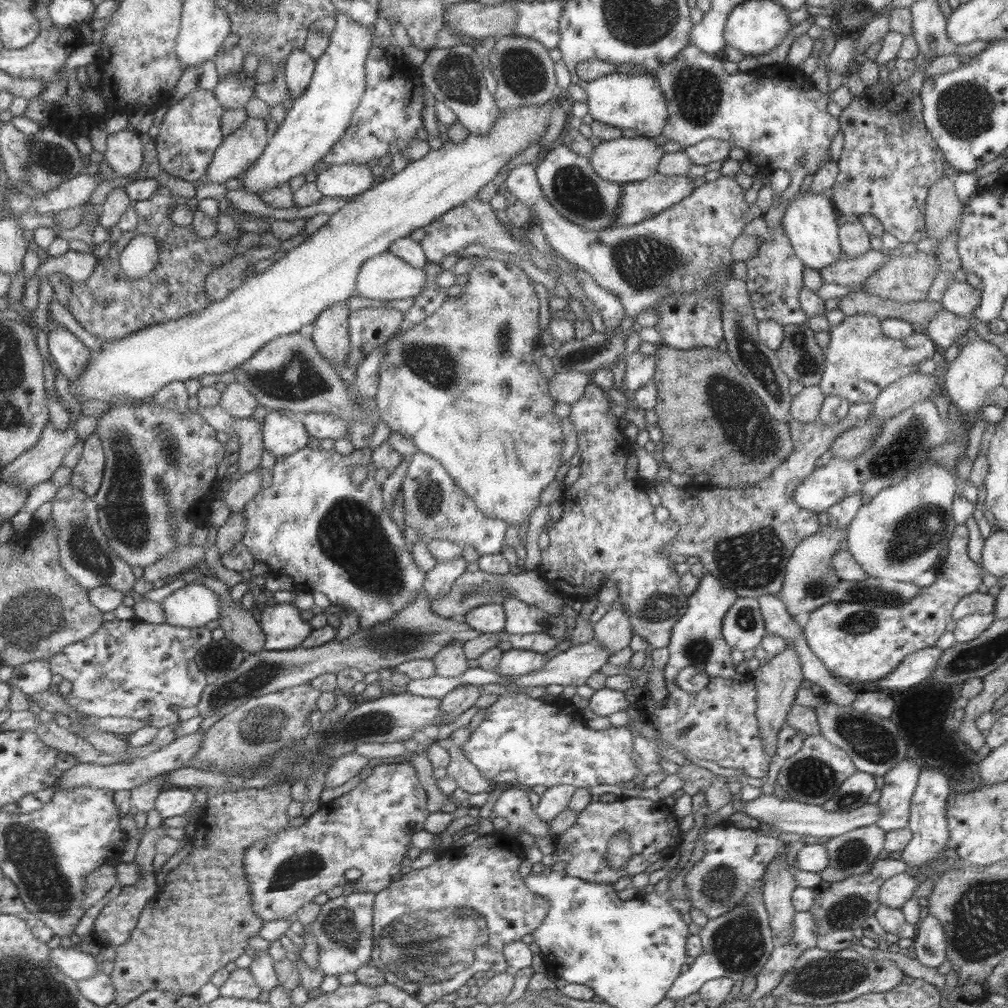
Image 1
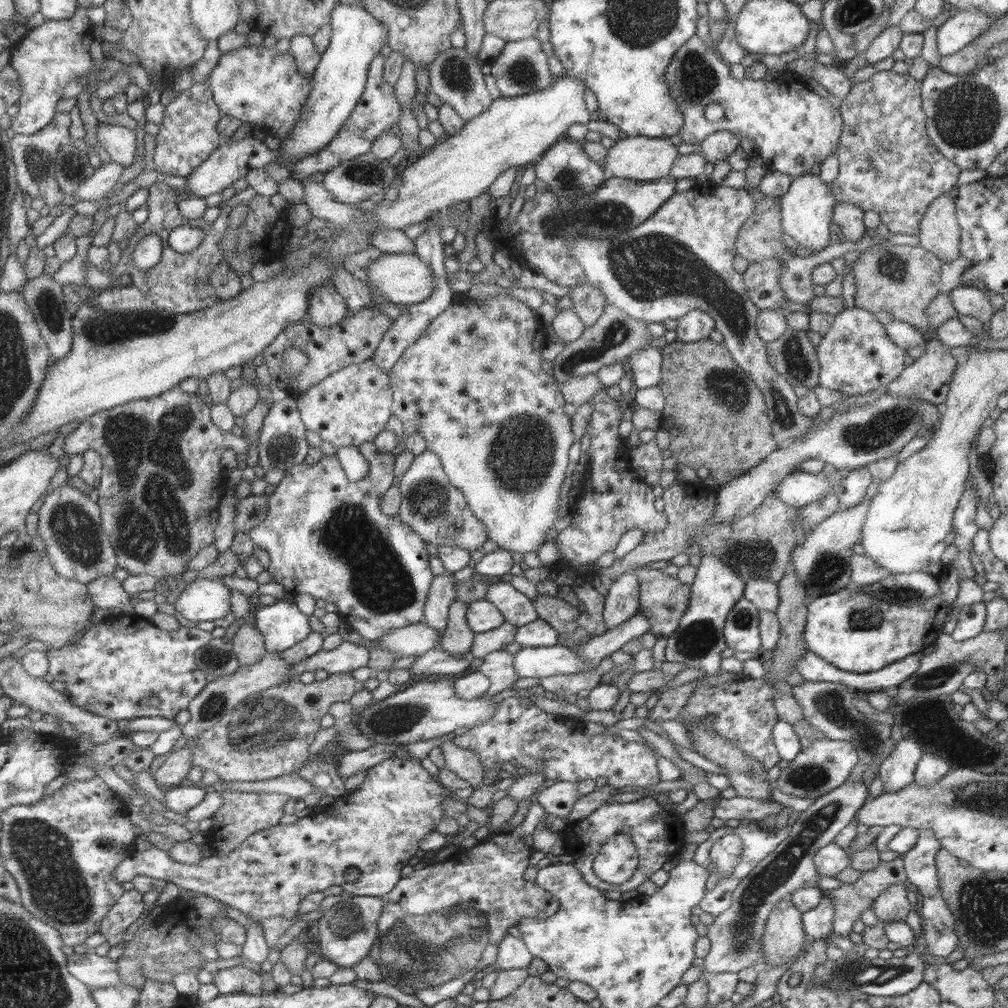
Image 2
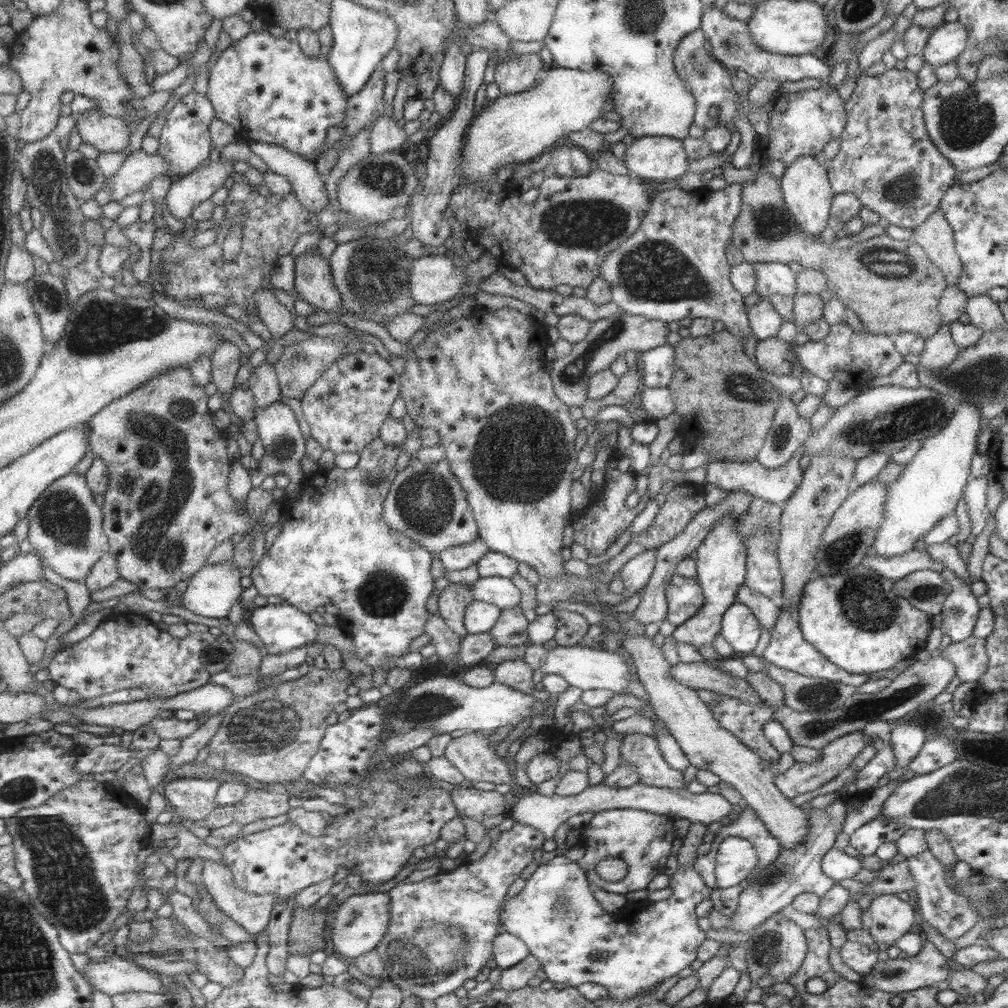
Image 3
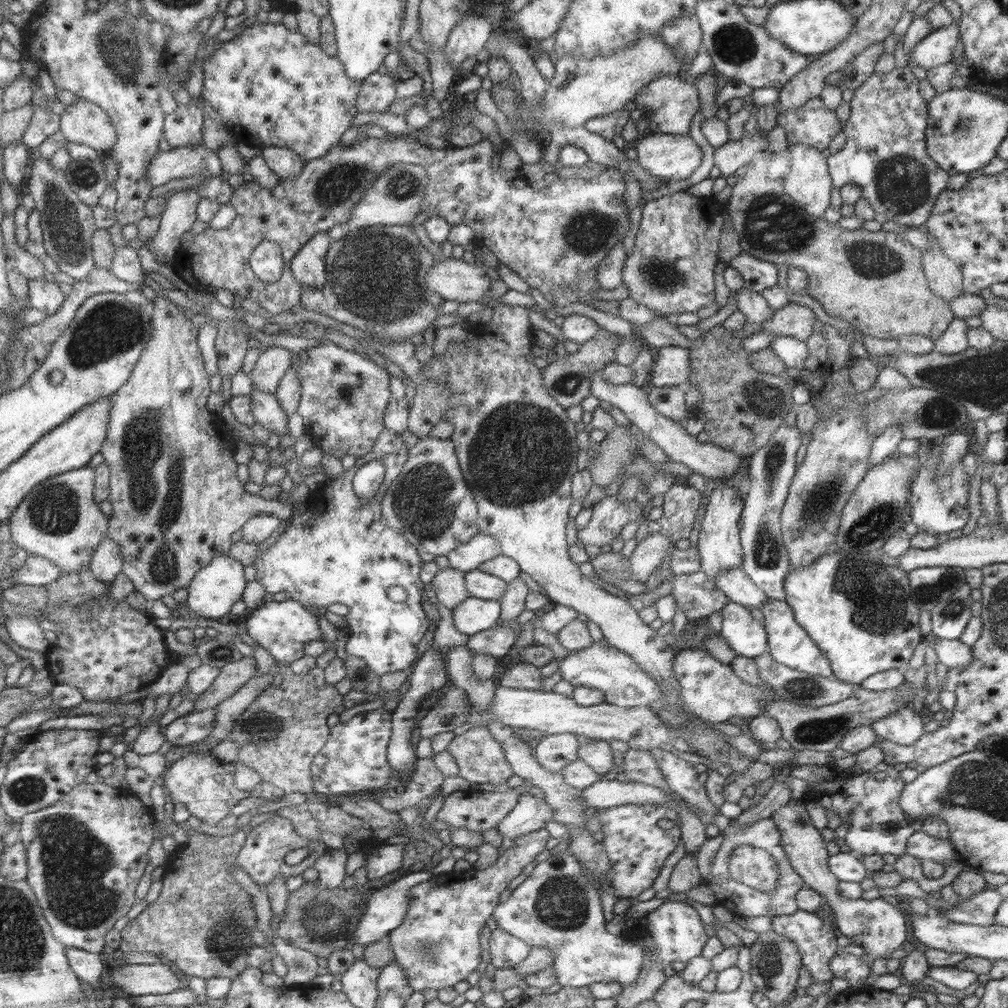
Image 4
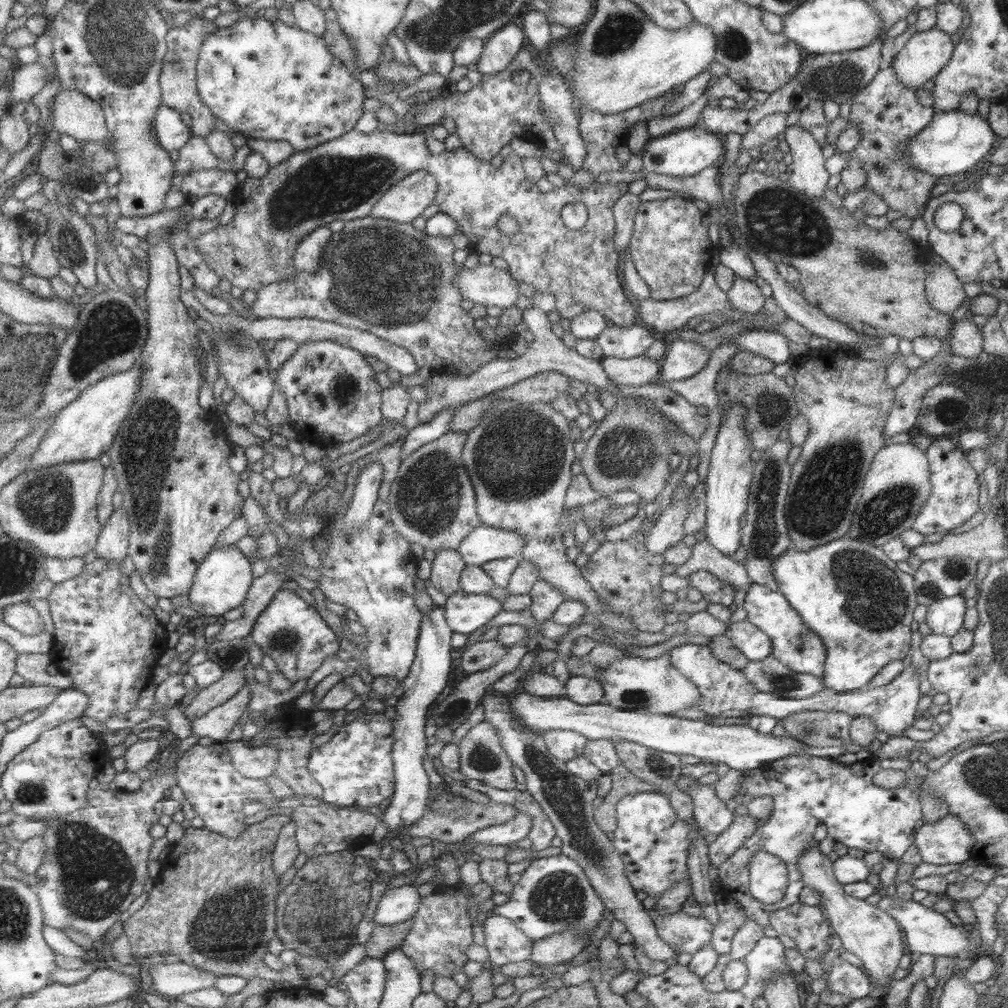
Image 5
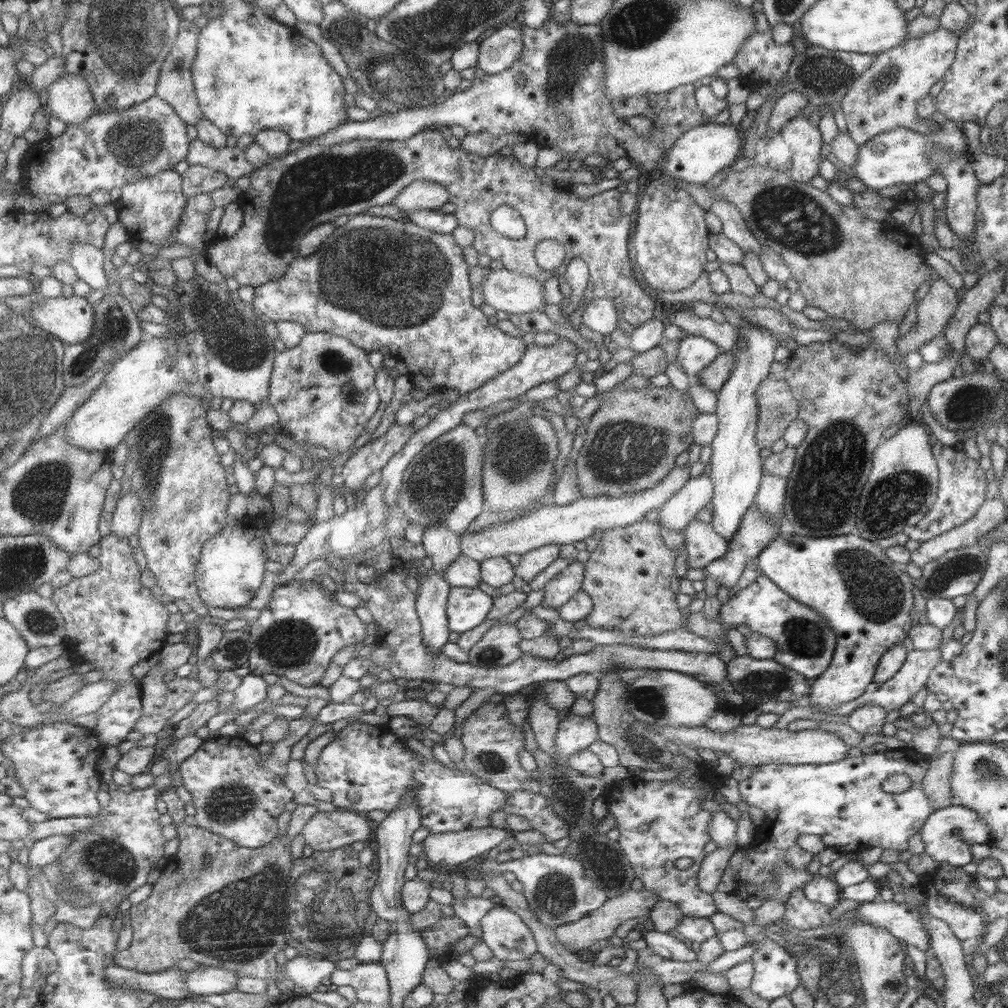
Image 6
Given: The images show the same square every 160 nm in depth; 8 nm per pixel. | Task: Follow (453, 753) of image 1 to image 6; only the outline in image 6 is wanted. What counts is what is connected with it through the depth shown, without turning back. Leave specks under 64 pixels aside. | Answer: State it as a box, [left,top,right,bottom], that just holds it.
[459,702,540,793]

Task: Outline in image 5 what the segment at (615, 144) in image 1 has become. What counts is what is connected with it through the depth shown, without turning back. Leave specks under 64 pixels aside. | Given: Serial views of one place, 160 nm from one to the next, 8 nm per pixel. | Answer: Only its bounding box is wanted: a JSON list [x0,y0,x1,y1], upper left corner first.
[639,125,725,176]

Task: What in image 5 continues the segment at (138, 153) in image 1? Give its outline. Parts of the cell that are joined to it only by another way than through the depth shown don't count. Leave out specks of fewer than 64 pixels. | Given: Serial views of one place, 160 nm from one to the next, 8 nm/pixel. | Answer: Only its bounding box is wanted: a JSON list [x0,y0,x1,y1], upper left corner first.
[51,89,113,141]

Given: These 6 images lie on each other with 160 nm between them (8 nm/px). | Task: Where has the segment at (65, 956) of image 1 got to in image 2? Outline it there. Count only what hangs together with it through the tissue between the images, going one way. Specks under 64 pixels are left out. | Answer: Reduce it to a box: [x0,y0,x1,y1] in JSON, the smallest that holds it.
[69,951,121,990]

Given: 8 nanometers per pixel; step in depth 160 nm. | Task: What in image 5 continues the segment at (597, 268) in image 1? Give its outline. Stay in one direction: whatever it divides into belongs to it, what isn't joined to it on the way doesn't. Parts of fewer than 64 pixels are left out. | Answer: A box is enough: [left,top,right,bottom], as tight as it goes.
[628,197,791,592]

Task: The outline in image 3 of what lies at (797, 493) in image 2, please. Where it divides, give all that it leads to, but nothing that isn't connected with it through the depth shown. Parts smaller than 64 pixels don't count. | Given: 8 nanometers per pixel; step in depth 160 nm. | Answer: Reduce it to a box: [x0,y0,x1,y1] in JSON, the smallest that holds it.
[705,446,805,504]

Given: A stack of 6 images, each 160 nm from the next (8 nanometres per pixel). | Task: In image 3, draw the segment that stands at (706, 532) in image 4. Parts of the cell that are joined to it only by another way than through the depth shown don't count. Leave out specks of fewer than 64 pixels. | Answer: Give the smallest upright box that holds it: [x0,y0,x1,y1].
[672,515,746,646]

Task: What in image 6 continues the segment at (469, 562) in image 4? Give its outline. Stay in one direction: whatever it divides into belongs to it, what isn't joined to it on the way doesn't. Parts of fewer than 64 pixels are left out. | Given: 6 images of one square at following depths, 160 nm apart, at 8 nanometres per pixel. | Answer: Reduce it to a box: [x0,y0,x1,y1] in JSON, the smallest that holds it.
[460,466,690,563]

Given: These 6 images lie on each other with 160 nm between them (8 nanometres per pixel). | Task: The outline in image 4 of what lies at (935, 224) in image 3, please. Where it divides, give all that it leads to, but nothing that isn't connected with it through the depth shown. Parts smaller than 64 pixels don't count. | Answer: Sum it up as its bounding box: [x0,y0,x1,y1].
[922,237,964,302]

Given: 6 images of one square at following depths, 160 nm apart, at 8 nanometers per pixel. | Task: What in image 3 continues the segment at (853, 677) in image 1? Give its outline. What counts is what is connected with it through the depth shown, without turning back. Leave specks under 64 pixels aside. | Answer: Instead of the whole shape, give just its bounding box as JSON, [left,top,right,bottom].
[794,476,990,674]

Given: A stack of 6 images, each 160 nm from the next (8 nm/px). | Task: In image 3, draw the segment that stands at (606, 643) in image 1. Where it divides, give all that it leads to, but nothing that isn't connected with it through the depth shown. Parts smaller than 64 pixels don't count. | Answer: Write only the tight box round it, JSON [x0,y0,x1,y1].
[620,549,655,602]

